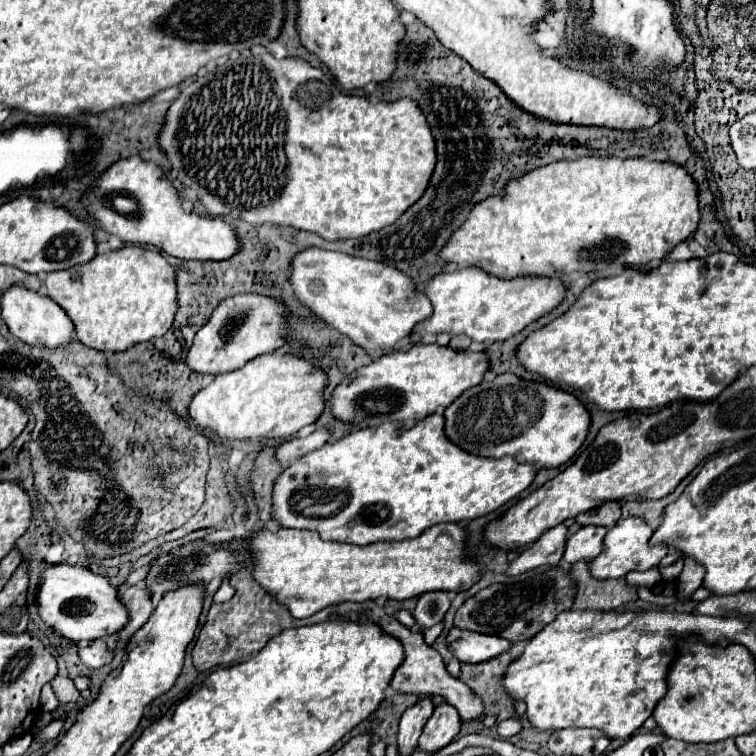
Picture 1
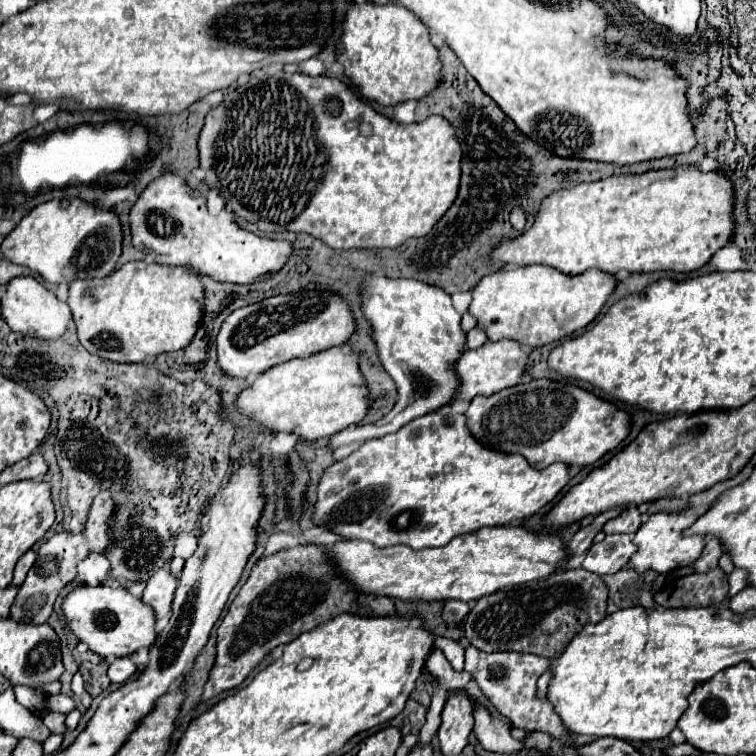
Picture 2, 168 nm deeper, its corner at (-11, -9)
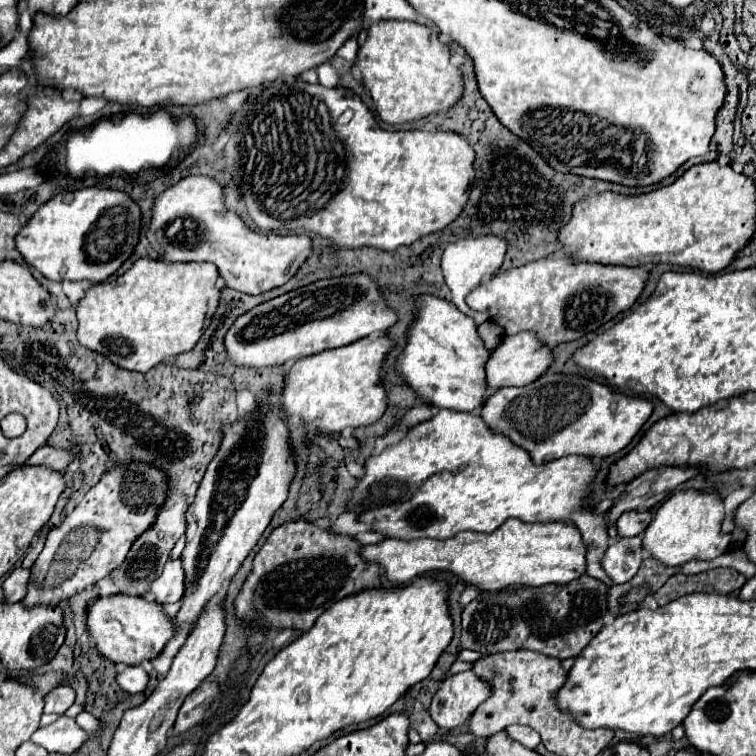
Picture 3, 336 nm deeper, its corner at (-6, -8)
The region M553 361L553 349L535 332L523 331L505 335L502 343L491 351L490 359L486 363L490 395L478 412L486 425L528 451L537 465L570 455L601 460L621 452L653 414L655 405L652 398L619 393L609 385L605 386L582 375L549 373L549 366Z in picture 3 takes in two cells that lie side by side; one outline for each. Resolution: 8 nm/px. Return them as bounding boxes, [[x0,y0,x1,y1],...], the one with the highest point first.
[[486,331,554,393],[478,372,654,465]]

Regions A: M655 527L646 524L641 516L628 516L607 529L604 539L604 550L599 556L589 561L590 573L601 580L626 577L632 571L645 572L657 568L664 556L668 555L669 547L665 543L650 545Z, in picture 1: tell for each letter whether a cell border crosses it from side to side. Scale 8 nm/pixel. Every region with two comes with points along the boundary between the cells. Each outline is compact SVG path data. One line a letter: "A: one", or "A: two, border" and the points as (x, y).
A: one

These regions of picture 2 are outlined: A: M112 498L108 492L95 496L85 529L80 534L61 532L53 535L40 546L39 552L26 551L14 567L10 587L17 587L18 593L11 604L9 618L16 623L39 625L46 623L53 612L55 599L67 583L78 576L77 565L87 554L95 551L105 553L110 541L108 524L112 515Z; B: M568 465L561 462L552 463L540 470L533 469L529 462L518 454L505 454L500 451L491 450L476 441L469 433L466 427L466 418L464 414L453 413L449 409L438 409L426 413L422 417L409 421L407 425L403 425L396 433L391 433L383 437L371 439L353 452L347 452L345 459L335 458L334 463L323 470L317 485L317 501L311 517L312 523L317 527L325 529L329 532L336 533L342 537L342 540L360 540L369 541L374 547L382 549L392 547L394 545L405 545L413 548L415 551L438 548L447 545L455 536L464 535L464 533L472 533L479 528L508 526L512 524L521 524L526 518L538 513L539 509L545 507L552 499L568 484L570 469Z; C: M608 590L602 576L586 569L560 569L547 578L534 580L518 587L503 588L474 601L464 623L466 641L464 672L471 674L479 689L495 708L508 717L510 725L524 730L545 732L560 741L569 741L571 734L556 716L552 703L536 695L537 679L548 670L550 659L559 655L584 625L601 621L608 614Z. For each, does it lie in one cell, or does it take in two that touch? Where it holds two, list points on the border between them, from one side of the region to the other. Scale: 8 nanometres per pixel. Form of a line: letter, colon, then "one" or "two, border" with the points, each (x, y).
A: two, border (36, 553), (33, 563), (18, 588)
B: one
C: two, border (467, 643), (487, 652), (517, 650), (544, 656), (549, 660)

